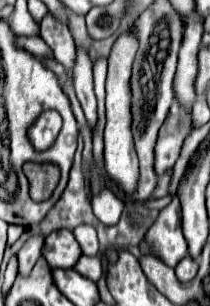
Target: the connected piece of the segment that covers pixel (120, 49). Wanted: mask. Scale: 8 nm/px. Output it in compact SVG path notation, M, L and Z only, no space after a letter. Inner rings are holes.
M130 28L122 32L108 56L108 80L106 80L106 130L104 130L104 160L106 170L122 186L126 194L132 194L134 182L138 180L138 158L134 154L134 142L130 134L130 70L138 50L138 42L130 34Z

